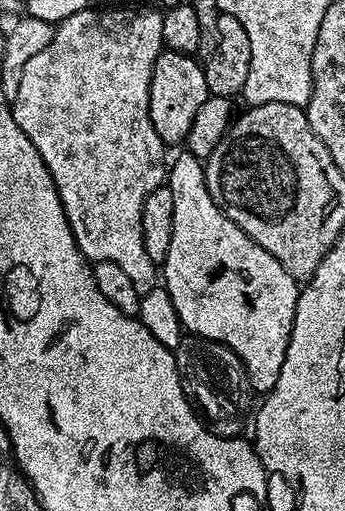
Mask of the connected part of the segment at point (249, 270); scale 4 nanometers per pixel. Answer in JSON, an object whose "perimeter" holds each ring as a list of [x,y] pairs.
{"perimeter":[[[186,150],[180,152],[180,156],[176,160],[172,159],[170,161],[169,167],[165,172],[165,186],[169,190],[173,190],[173,238],[169,241],[169,254],[161,266],[161,284],[168,290],[169,298],[172,299],[173,307],[177,312],[177,318],[180,320],[182,327],[188,333],[216,340],[224,344],[229,350],[233,350],[233,354],[237,354],[237,358],[245,366],[247,377],[251,383],[252,393],[266,394],[277,386],[277,378],[281,378],[281,366],[285,366],[285,354],[289,350],[293,318],[295,317],[301,291],[300,281],[292,278],[289,270],[285,270],[285,266],[281,266],[281,262],[277,262],[277,258],[273,258],[273,254],[269,254],[269,250],[257,246],[257,242],[253,242],[253,238],[249,238],[249,234],[245,234],[245,230],[241,230],[241,226],[237,226],[237,222],[230,220],[217,206],[217,202],[213,202],[203,177],[204,161],[198,160],[192,152]]]}

